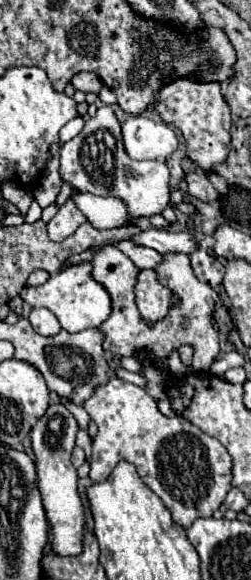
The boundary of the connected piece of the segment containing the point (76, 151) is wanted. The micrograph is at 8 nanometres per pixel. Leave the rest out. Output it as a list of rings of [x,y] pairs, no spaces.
[[[99,107],[97,117],[89,119],[83,127],[83,131],[63,143],[61,147],[61,177],[73,185],[73,189],[81,191],[81,193],[93,193],[93,195],[115,195],[119,199],[123,199],[127,203],[127,209],[133,217],[153,217],[165,211],[165,207],[169,205],[169,169],[165,165],[165,161],[135,161],[131,159],[125,149],[123,149],[123,141],[121,141],[121,125],[115,117],[115,113],[111,111],[111,107]]]

